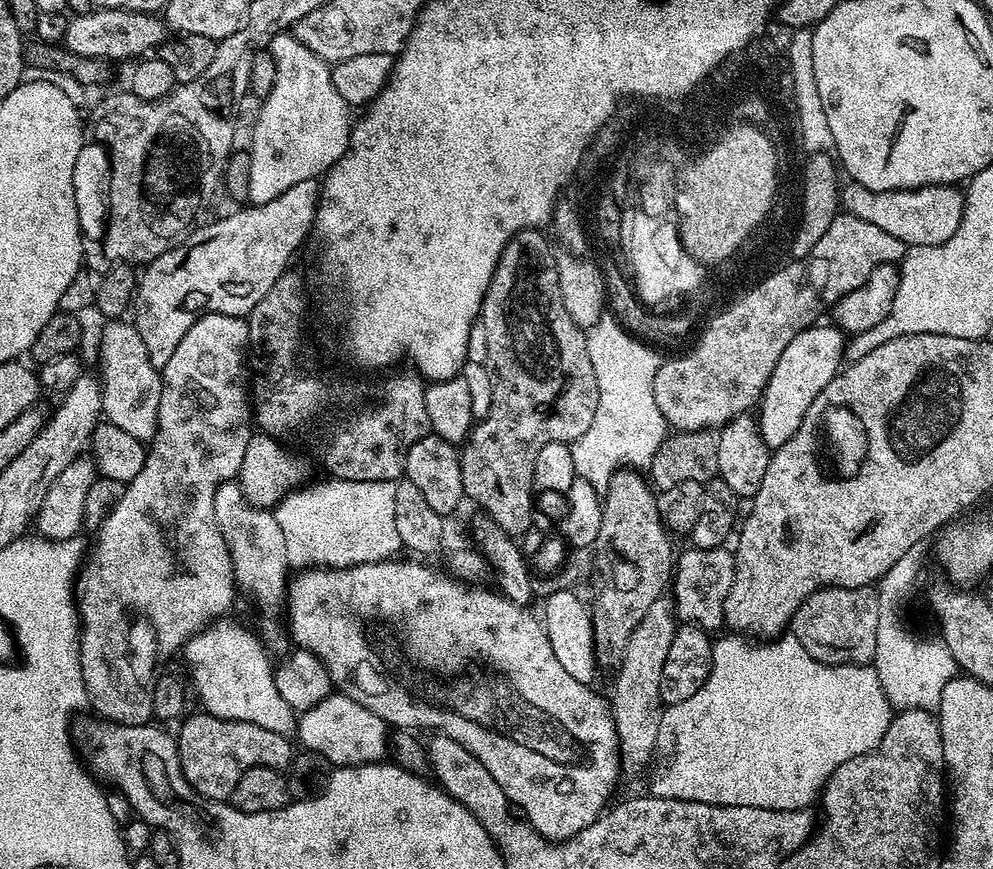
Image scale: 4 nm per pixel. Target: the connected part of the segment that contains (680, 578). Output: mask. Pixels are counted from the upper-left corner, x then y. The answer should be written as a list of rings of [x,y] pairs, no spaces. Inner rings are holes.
[[[691,546],[685,548],[685,552],[681,556],[679,553],[674,560],[670,581],[672,607],[676,609],[676,615],[683,623],[697,624],[705,630],[723,629],[726,594],[730,594],[734,586],[735,555],[727,547],[714,550],[702,550]]]

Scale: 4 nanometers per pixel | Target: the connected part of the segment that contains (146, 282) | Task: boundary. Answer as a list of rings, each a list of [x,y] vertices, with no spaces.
[[[316,180],[298,182],[298,186],[290,186],[286,194],[278,194],[265,204],[240,206],[237,212],[224,216],[221,220],[212,220],[209,224],[193,227],[179,242],[167,248],[162,255],[154,258],[139,273],[134,295],[134,323],[138,334],[142,334],[142,342],[146,342],[146,354],[152,356],[152,364],[164,369],[166,362],[178,350],[178,342],[186,338],[186,330],[194,326],[200,316],[208,312],[217,312],[227,316],[247,316],[258,302],[262,302],[262,294],[274,286],[276,279],[289,271],[292,255],[296,247],[313,231],[316,223],[316,204],[320,201],[320,185]]]

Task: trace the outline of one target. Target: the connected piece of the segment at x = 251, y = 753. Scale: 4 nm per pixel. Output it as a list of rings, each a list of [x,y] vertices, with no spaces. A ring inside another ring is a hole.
[[[203,710],[197,713],[197,716],[189,715],[183,721],[180,736],[178,732],[174,740],[174,753],[180,759],[181,774],[199,796],[224,802],[231,797],[234,786],[238,786],[238,778],[242,778],[246,770],[266,766],[284,772],[291,766],[292,744],[288,736],[254,726],[254,722],[223,720]]]

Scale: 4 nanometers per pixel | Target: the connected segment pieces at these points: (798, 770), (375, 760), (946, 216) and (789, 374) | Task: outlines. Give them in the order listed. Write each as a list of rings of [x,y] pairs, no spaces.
[[[727,634],[721,640],[717,639],[712,645],[712,665],[710,666],[710,674],[704,680],[704,685],[694,694],[690,694],[690,698],[686,698],[686,702],[678,702],[677,704],[669,704],[660,713],[660,733],[658,734],[658,752],[664,755],[664,761],[660,765],[655,765],[656,773],[652,776],[651,795],[658,798],[674,798],[675,800],[685,800],[686,802],[706,802],[714,806],[758,806],[766,810],[798,810],[799,808],[808,808],[811,800],[821,795],[824,783],[830,778],[830,774],[834,774],[834,770],[838,770],[838,766],[842,766],[842,762],[850,762],[850,758],[858,758],[867,752],[873,752],[882,742],[882,738],[886,734],[886,730],[890,726],[894,715],[894,709],[891,702],[886,698],[886,694],[882,690],[882,682],[878,680],[876,669],[867,664],[823,664],[814,658],[810,658],[810,654],[806,654],[806,650],[802,650],[802,642],[798,642],[796,637],[791,634],[781,635],[779,638],[769,639],[767,642],[753,642],[751,639],[745,638],[740,634]]]
[[[333,694],[328,696],[318,706],[310,710],[299,713],[298,716],[298,737],[312,752],[317,752],[320,756],[325,756],[332,766],[354,766],[355,764],[378,764],[389,755],[389,725],[385,724],[378,714],[366,710],[358,702],[354,702],[352,697],[343,694]]]
[[[848,182],[840,189],[840,202],[847,215],[862,218],[862,222],[871,222],[873,226],[886,230],[886,234],[894,234],[894,238],[898,238],[898,242],[902,242],[908,248],[945,244],[958,230],[964,213],[964,192],[950,184],[927,184],[921,188],[902,190],[870,190],[861,184]]]
[[[820,322],[811,328],[803,328],[794,334],[794,338],[790,338],[786,350],[782,350],[758,405],[760,436],[769,450],[786,446],[786,442],[798,434],[798,426],[802,426],[802,418],[806,418],[810,402],[814,402],[814,398],[826,390],[826,386],[845,363],[845,333],[839,327],[831,327],[827,328],[824,322]]]

